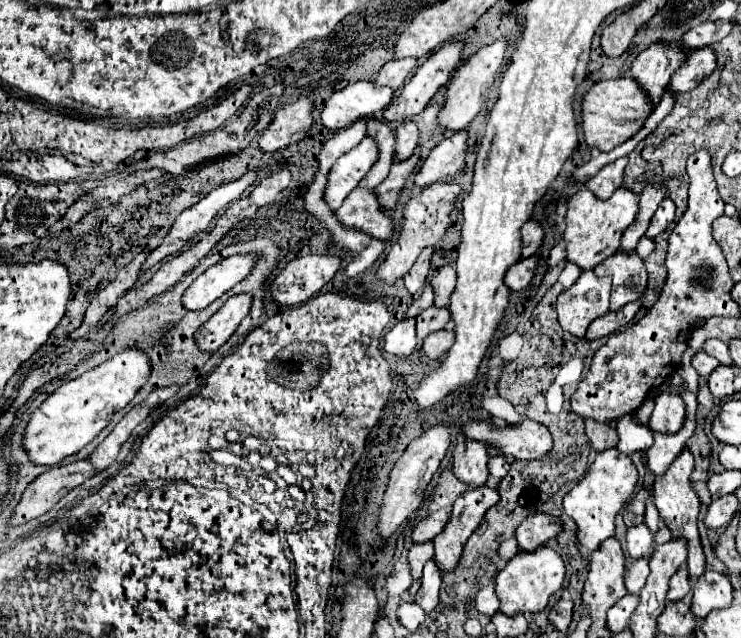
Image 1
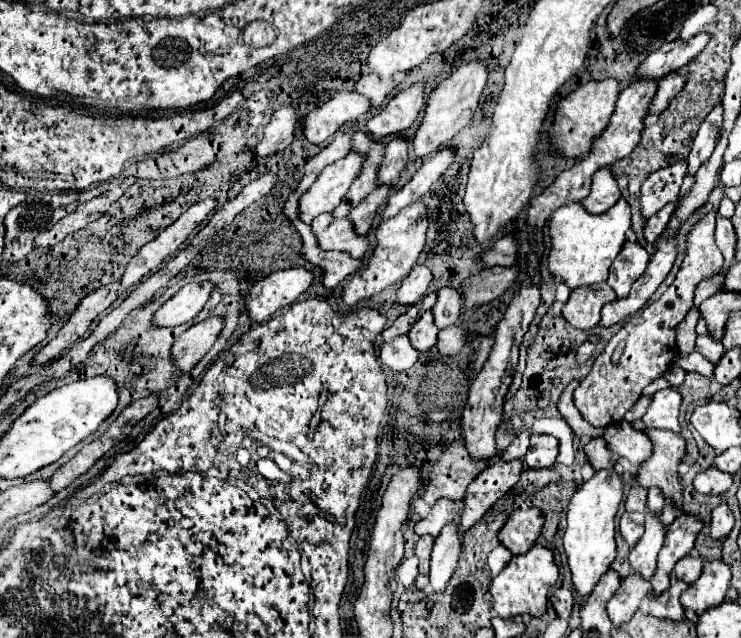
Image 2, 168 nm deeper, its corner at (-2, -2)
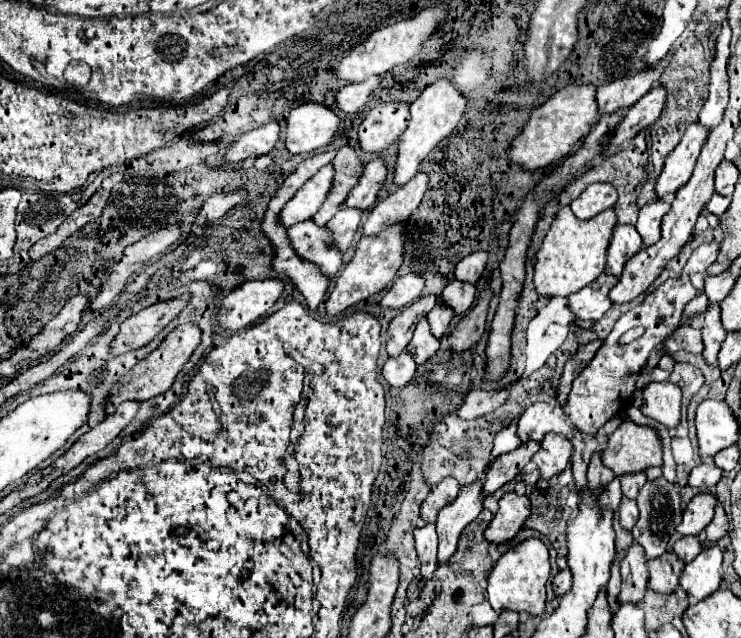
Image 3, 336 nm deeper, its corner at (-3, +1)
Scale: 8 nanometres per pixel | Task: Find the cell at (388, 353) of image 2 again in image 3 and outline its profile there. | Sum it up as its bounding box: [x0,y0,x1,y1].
[382,352,416,388]

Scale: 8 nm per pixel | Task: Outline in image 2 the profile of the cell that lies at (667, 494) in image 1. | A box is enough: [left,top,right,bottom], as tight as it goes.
[637,429,685,513]

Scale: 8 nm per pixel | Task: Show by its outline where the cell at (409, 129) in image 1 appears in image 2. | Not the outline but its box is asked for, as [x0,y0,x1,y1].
[379,135,409,185]

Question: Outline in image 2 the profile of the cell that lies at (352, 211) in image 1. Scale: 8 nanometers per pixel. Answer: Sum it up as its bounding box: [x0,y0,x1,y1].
[311,213,369,259]

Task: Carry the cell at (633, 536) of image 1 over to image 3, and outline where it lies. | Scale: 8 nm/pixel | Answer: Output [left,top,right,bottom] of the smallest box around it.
[620,498,638,530]

